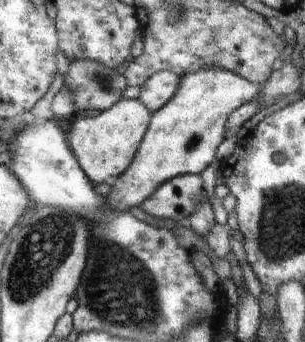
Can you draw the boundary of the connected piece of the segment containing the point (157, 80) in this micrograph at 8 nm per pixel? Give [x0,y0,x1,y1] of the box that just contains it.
[138,71,181,113]

